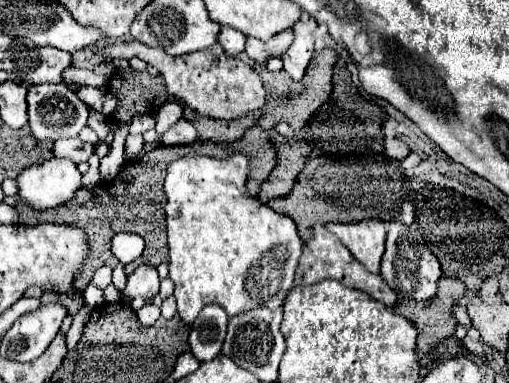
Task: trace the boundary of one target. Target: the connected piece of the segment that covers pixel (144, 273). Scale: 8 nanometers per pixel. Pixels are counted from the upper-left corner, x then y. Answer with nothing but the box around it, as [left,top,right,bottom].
[121,266,159,298]

